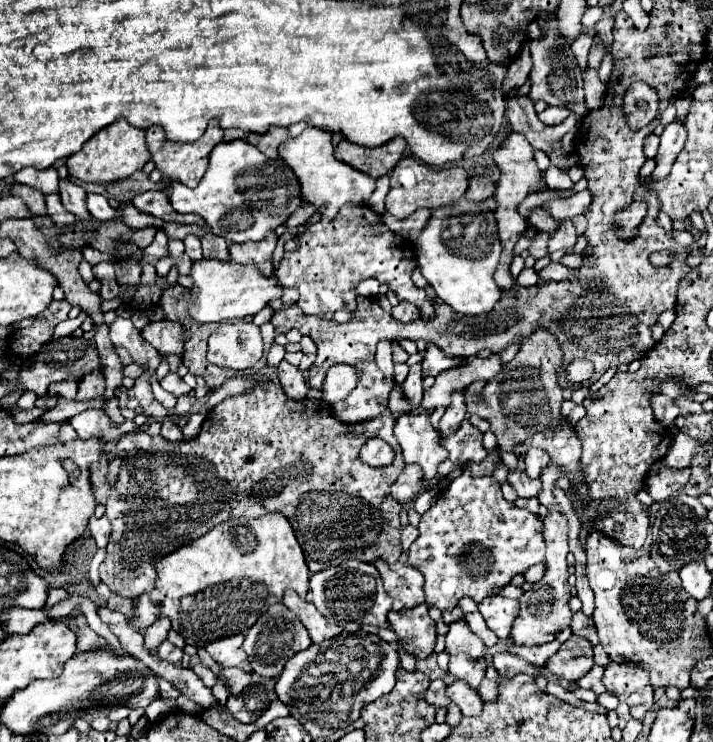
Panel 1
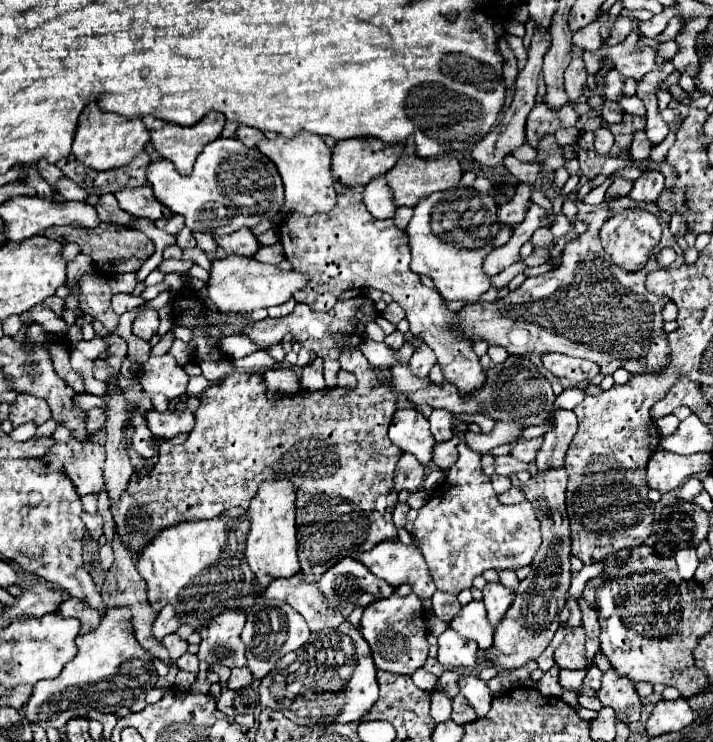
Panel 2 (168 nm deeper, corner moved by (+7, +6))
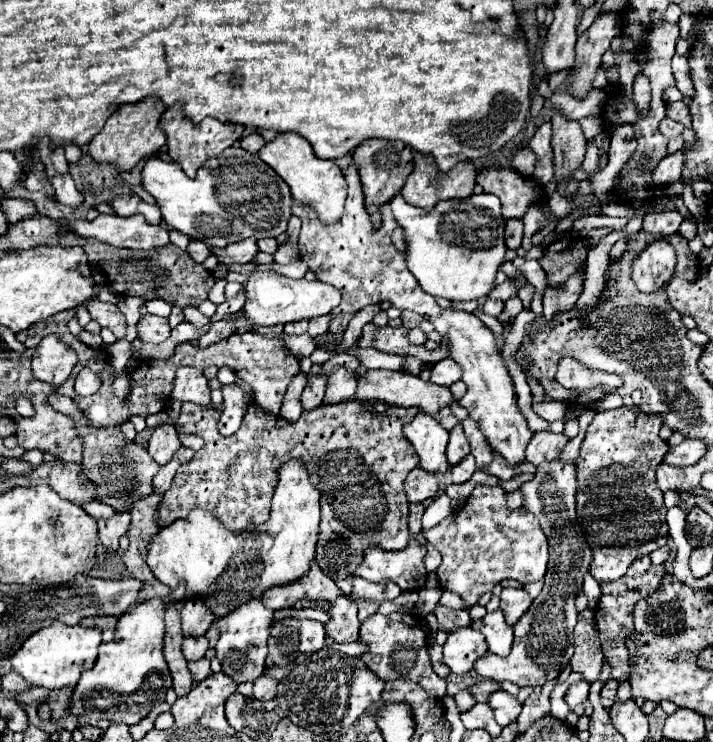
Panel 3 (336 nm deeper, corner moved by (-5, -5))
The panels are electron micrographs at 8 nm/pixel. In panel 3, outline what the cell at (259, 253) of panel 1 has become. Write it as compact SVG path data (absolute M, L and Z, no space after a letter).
M238 240L238 242L228 244L226 248L214 250L214 254L218 256L218 262L226 266L228 264L248 264L258 254L258 246L256 246L256 240Z

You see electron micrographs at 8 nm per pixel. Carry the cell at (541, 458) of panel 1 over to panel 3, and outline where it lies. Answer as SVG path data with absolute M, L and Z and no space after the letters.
M548 430L536 432L526 448L526 460L534 466L540 466L546 460L556 460L566 442L568 438L564 434L554 434Z

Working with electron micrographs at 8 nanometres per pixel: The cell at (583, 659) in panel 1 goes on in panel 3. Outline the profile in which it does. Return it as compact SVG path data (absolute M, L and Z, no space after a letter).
M578 620L574 630L574 656L570 658L570 666L574 672L582 674L586 682L596 682L602 666L604 654L598 640L598 630L592 620Z

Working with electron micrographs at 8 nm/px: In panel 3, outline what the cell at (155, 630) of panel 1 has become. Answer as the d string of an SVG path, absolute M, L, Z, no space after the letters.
M192 596L186 600L182 608L184 636L204 636L214 620L216 618L212 616L212 612L208 612L208 606L204 604L204 600L200 600L200 596Z

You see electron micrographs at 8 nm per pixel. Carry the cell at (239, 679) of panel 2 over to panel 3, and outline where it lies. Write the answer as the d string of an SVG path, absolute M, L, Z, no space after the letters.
M260 676L254 682L254 698L256 700L274 700L276 698L276 686L278 686L278 680L274 680L270 676Z

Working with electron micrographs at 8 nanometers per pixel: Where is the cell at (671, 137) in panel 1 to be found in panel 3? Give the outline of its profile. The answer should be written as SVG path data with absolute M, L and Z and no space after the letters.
M662 212L662 214L648 214L644 216L644 232L654 234L654 236L672 236L678 234L678 228L682 224L680 212Z

